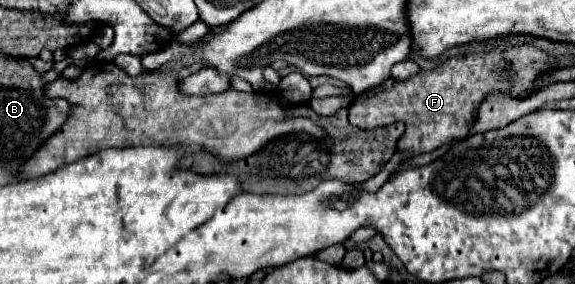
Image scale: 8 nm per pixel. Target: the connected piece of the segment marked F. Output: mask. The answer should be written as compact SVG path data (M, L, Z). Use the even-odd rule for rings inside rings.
M519 47L511 51L493 51L481 55L455 57L445 61L433 71L421 71L407 81L387 79L381 87L357 95L349 107L349 123L359 129L375 129L397 121L407 123L405 135L397 143L397 151L405 157L419 153L431 153L441 145L457 139L465 139L477 119L477 109L483 97L495 89L509 93L511 97L531 95L531 85L539 75L547 71L547 55L533 47ZM483 71L483 75L481 75ZM407 137L407 139L405 139Z

